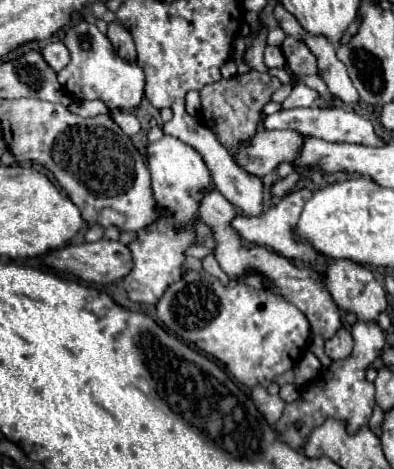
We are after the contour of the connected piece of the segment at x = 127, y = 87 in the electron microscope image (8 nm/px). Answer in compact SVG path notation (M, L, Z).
M80 20L78 24L74 24L66 32L64 44L70 50L70 64L58 72L58 82L60 82L60 86L62 86L62 90L64 90L66 96L70 96L72 100L102 100L110 110L112 108L118 108L122 112L132 112L132 110L136 110L140 106L140 102L142 102L142 98L146 94L144 92L146 90L144 70L138 64L132 64L132 62L122 60L116 54L116 50L112 48L110 40L94 24L88 24L84 20Z

